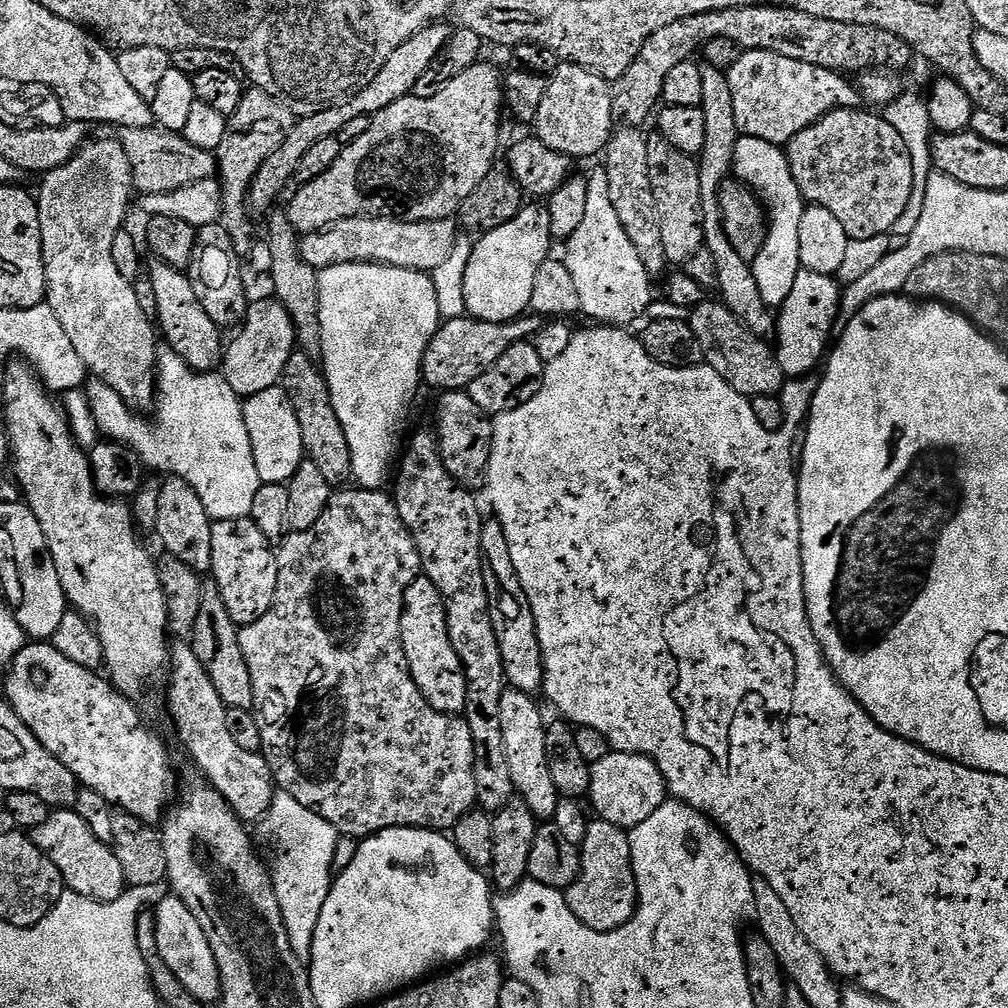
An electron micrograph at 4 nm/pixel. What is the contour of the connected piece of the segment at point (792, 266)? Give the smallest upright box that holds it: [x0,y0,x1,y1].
[732,136,806,310]

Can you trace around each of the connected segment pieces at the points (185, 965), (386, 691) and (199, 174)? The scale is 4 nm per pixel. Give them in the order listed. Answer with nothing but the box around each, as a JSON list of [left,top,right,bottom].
[[155,894,220,1006],[239,487,477,837],[122,126,218,196]]

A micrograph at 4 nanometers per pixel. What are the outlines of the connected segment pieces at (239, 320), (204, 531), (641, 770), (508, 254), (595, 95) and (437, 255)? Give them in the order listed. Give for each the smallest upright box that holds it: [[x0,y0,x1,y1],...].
[[186,222,250,330],[154,475,213,574],[587,750,669,830],[465,203,554,322],[534,63,613,158],[300,216,458,274]]

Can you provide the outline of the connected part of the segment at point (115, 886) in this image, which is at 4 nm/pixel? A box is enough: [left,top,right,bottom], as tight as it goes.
[30,811,125,904]

